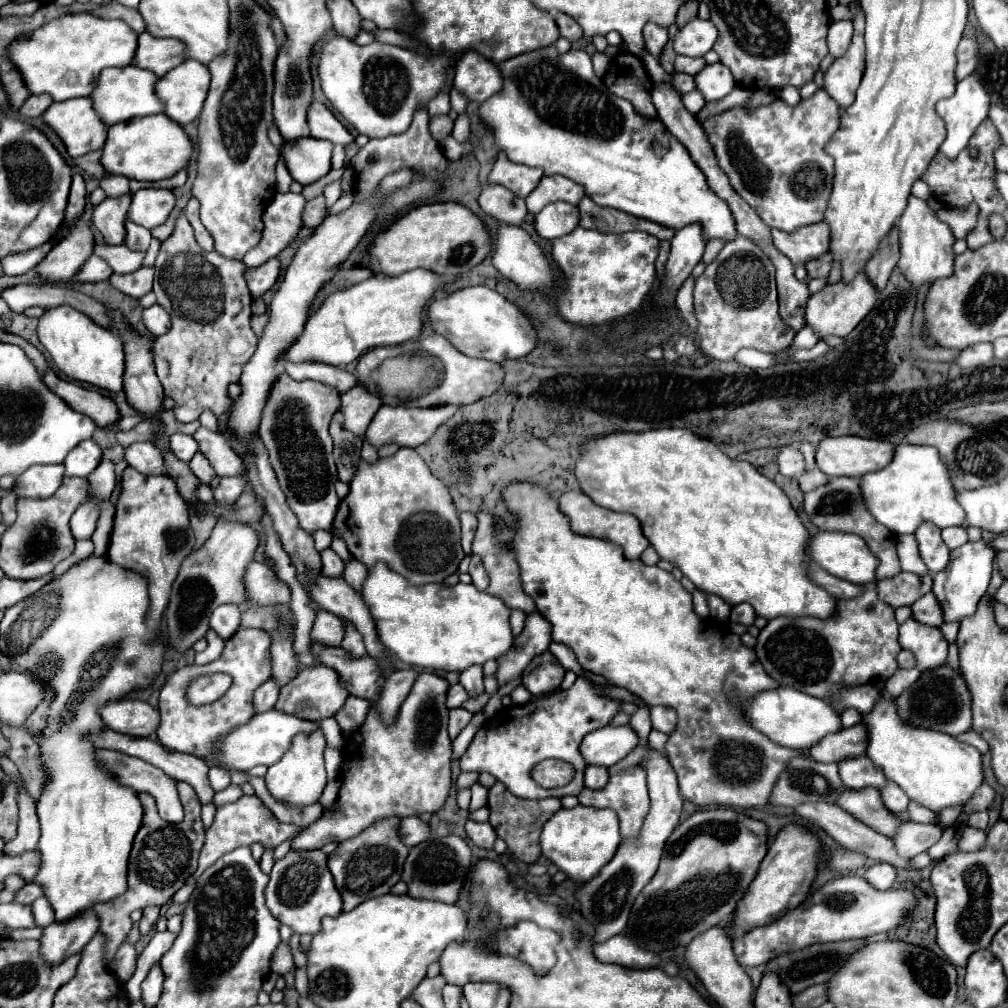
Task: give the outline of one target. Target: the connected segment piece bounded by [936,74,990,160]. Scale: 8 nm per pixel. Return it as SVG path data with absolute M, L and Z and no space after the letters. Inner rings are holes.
M970 74L970 76L966 76L964 80L960 80L960 82L956 84L956 94L950 96L950 98L946 98L946 100L940 100L940 102L936 104L936 112L938 112L938 116L944 120L944 126L946 126L946 132L948 132L948 134L946 134L946 140L940 144L938 150L940 150L946 158L954 160L954 158L960 154L960 150L964 150L964 148L968 146L968 140L970 140L970 136L976 132L976 128L980 126L980 122L988 116L988 108L990 108L990 96L988 96L988 92L984 90L980 78L974 76L974 74Z

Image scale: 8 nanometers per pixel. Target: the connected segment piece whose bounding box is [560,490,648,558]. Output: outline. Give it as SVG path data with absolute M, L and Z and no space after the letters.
M580 490L564 492L564 496L560 496L560 510L570 518L574 532L594 536L594 538L604 538L604 540L608 538L608 540L612 540L612 542L616 542L624 548L626 558L640 558L640 554L648 548L648 540L644 538L642 528L640 528L638 520L632 514L620 514L620 512L612 512L608 508L602 508L602 506L594 504Z

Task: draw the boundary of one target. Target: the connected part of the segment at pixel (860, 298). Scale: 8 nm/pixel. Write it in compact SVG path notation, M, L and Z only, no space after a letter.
M858 272L852 282L828 284L820 292L810 296L806 306L806 316L804 316L806 326L810 326L820 338L826 338L826 336L844 338L864 320L864 316L874 308L876 300L878 300L878 290L870 284L868 278L864 278L864 272Z

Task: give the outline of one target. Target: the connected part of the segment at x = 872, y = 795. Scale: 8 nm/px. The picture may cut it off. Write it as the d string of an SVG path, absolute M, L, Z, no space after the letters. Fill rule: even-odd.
M872 786L860 790L842 788L840 796L836 798L836 804L844 808L848 814L856 816L856 820L862 820L872 830L884 836L892 836L896 830L896 822L902 820L902 816L896 816L884 808L880 792Z

